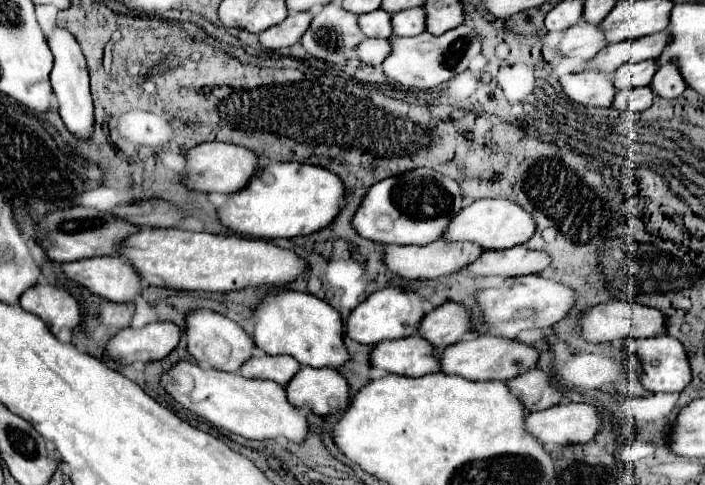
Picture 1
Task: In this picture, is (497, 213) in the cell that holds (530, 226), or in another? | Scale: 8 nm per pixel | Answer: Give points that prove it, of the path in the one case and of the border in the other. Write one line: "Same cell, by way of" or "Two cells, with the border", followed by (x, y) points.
Same cell, by way of (514, 215)

